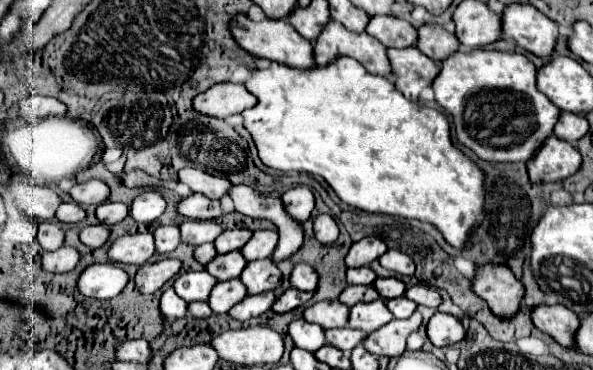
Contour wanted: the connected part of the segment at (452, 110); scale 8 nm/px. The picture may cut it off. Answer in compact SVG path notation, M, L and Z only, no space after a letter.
M472 50L452 54L448 62L442 62L442 72L432 84L436 92L436 102L452 116L456 126L458 142L476 152L480 160L494 162L526 162L542 146L542 142L552 136L552 130L560 118L560 110L536 88L536 66L516 52L496 52L496 50Z

